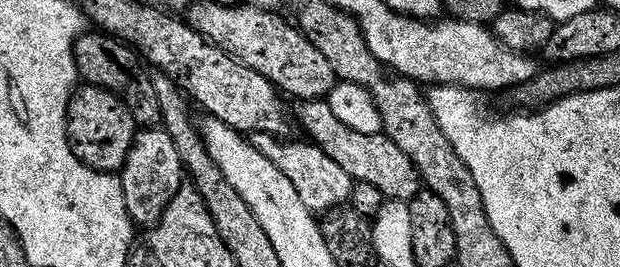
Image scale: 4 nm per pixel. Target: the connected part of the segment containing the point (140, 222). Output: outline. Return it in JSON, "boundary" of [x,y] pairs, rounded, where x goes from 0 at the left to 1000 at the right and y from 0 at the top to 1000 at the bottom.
{"boundary":[[[231,472],[216,498],[215,536],[205,569],[205,599],[195,618],[192,663],[198,704],[198,764],[205,764],[213,831],[227,854],[239,854],[255,831],[276,734],[282,734],[282,719],[295,693],[289,566],[265,472]]]}

